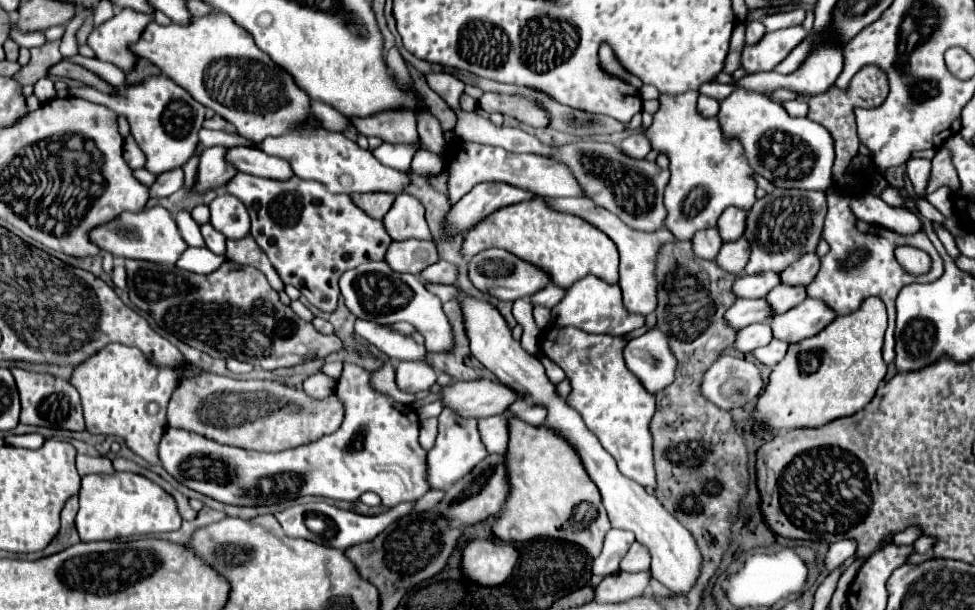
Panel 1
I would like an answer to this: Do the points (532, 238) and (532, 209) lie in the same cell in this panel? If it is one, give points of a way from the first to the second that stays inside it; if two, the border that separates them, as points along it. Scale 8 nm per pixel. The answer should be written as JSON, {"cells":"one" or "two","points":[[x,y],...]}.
{"cells":"one","points":[[538,224]]}

